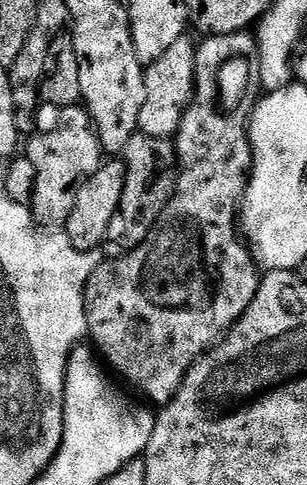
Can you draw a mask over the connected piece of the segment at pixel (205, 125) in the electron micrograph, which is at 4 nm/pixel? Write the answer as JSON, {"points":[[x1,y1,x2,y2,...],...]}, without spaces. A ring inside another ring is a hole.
{"points":[[250,31,208,35,203,41,198,41,195,50,195,95,181,118,179,131,173,137,177,161,175,197,165,206,149,238,145,238,145,242,133,251,116,255,119,256,116,260,104,259,89,278,85,290,90,343,120,381,128,380,145,399,152,400,147,402,155,406,167,404,175,397,187,371,200,356,211,351,226,336,241,314,245,314,259,289,260,280,235,280,241,268,235,264,235,248,239,258,239,252,245,254,248,247,237,221,241,216,247,182,251,179,251,115,247,112,247,104,242,101,228,112,221,107,219,70,231,59,244,59,251,67,246,96,255,96,255,88,263,92,261,84,255,84,255,80,261,80,259,43]]}

